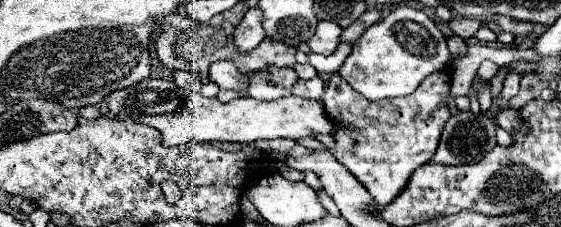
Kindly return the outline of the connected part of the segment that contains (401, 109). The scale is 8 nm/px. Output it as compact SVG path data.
M440 70L440 72L434 72L432 76L426 76L422 80L422 84L410 96L370 102L362 94L356 94L338 74L330 76L328 86L322 94L322 106L324 106L326 116L336 126L336 130L332 132L334 140L336 140L334 156L340 164L344 164L362 182L362 186L372 194L376 204L382 204L382 206L390 204L404 190L412 172L418 166L426 164L434 156L434 152L438 148L440 132L444 128L444 122L448 122L448 114L450 114L448 104L444 102L448 98L450 84L452 84L450 70Z

